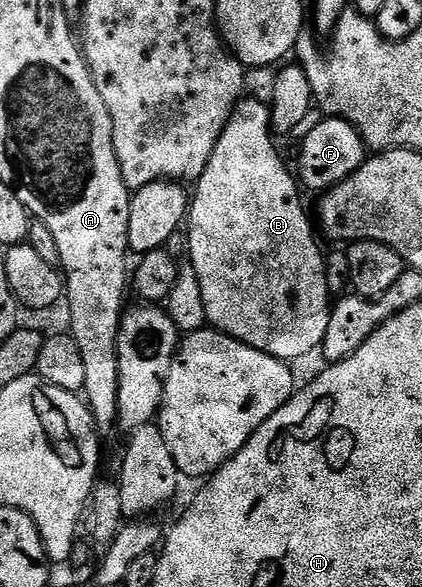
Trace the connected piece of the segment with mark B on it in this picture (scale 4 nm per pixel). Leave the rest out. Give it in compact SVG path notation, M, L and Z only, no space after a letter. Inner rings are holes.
M243 97L235 108L224 132L220 132L220 140L216 140L216 148L212 148L212 156L208 160L204 172L193 187L188 211L188 230L190 226L190 258L188 258L188 262L193 266L196 276L200 280L200 292L204 296L207 323L215 330L229 334L237 342L248 344L268 356L281 358L283 362L290 364L293 363L293 358L302 358L305 354L312 353L313 350L315 353L322 345L324 332L328 332L328 320L332 305L330 282L326 279L326 262L322 259L322 250L318 247L317 240L314 239L315 223L312 221L311 215L310 218L306 215L306 206L302 203L303 191L300 189L300 183L292 173L291 167L290 170L286 167L285 160L278 155L278 150L274 147L276 138L270 124L269 105L261 97L250 97Z

